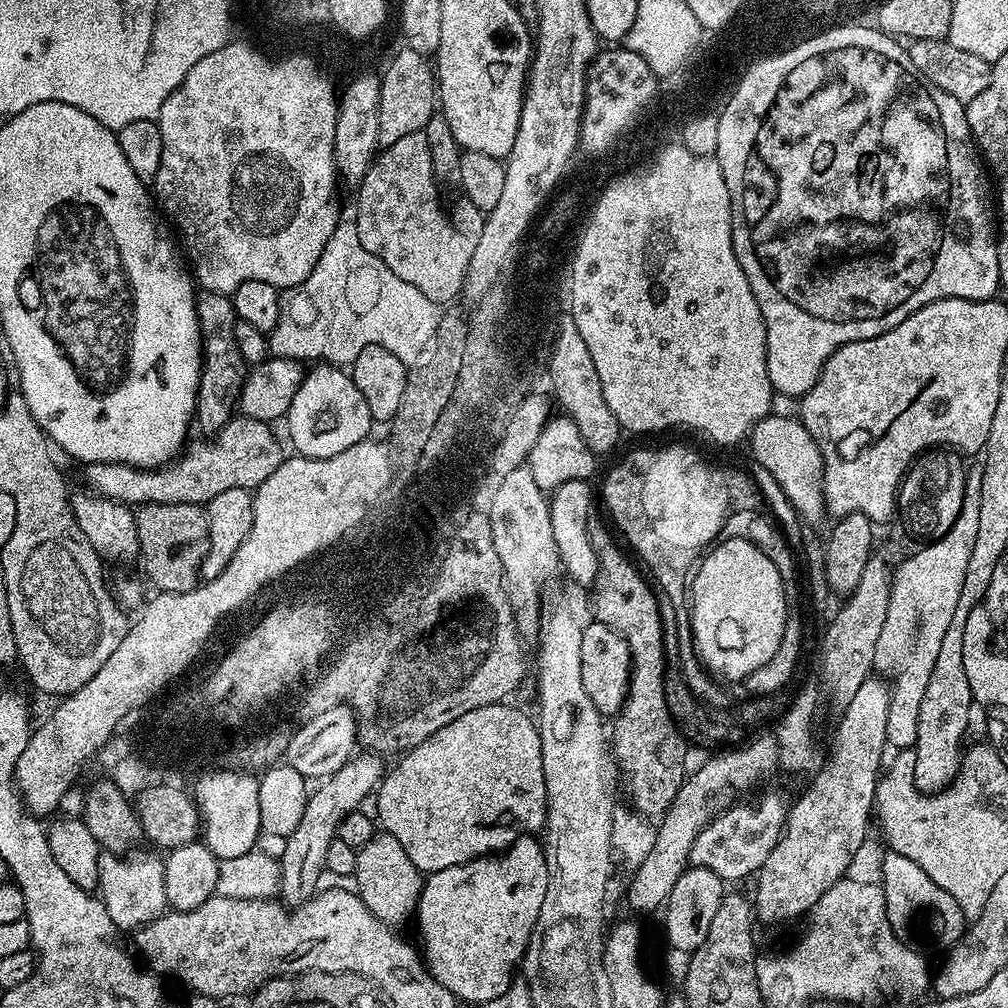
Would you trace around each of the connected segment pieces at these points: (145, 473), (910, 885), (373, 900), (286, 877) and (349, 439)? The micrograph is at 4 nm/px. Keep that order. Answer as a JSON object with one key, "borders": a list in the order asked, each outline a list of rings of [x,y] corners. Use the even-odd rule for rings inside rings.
{"borders":[[[[236,414],[233,415],[231,422],[220,432],[215,433],[211,439],[200,438],[204,440],[196,441],[193,439],[183,449],[178,462],[171,466],[137,470],[131,468],[129,464],[89,464],[86,468],[89,482],[87,485],[94,492],[107,497],[108,500],[116,500],[120,504],[129,506],[135,505],[135,500],[140,500],[141,505],[198,504],[206,506],[215,496],[222,494],[222,490],[231,488],[255,490],[262,482],[266,482],[266,478],[270,478],[270,474],[274,474],[274,470],[278,470],[278,466],[286,458],[286,452],[280,449],[280,444],[276,441],[272,428],[273,425],[269,421]]],[[[891,850],[885,853],[880,866],[882,872],[880,888],[884,896],[888,922],[896,938],[910,947],[918,944],[917,936],[926,933],[932,936],[936,943],[943,943],[946,948],[961,940],[966,931],[966,917],[962,906],[958,906],[958,902],[951,898],[950,894],[946,894],[916,862]],[[938,909],[942,911],[942,918],[930,919],[932,913]]],[[[377,831],[370,842],[356,849],[355,891],[383,924],[397,926],[413,919],[424,882],[425,877],[414,866],[414,862],[406,858],[406,850],[402,850],[398,838],[389,832]]],[[[367,750],[361,751],[359,754],[353,755],[352,759],[342,765],[333,776],[321,779],[317,788],[311,789],[308,801],[306,802],[306,810],[302,810],[302,822],[298,822],[298,826],[294,826],[294,830],[283,841],[284,857],[279,857],[280,871],[282,873],[282,892],[292,899],[293,905],[304,903],[309,896],[317,891],[316,883],[321,874],[326,870],[324,863],[326,862],[326,850],[330,846],[330,842],[337,839],[340,831],[340,823],[346,814],[357,811],[363,805],[366,797],[373,795],[380,787],[380,781],[386,775],[386,767],[384,768],[385,757],[375,752]]],[[[320,362],[313,368],[316,369],[305,375],[294,402],[288,407],[288,436],[299,455],[330,458],[369,439],[368,431],[374,427],[374,421],[366,398],[362,398],[362,390],[354,386],[351,375],[343,367]]]]}

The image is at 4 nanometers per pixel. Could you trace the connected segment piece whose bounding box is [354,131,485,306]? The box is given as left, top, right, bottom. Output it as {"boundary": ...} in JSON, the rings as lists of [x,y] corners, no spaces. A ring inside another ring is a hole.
{"boundary":[[[424,131],[406,134],[398,142],[383,149],[368,167],[367,174],[358,185],[360,193],[356,196],[356,216],[354,223],[358,230],[358,238],[362,238],[362,246],[370,250],[383,264],[390,266],[402,282],[410,282],[426,298],[436,301],[437,305],[444,306],[447,300],[459,297],[464,291],[464,279],[474,258],[474,248],[482,238],[485,213],[467,202],[460,205],[448,217],[444,204],[440,201],[440,188],[438,185],[436,168],[430,158],[430,146],[426,142]]]}

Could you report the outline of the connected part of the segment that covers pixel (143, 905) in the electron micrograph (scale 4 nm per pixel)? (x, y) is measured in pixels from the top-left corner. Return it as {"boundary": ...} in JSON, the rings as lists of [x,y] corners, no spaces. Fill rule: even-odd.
{"boundary":[[[135,850],[125,854],[106,852],[99,860],[98,892],[104,905],[111,911],[113,919],[118,922],[151,922],[163,915],[168,906],[165,898],[163,859],[146,850]]]}

